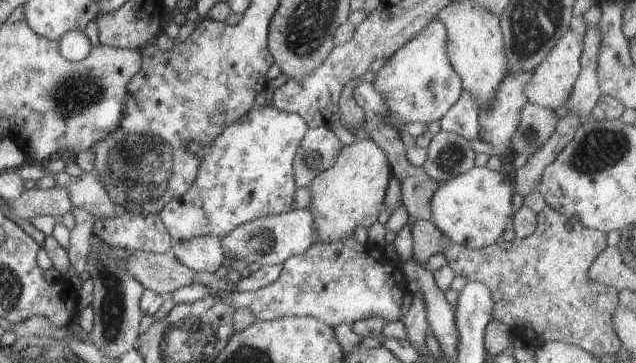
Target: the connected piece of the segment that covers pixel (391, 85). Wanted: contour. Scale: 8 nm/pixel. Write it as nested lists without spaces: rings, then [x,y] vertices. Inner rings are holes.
[[[434,18],[413,39],[387,57],[381,70],[375,72],[372,84],[385,100],[387,113],[381,116],[381,121],[387,127],[400,131],[410,123],[428,125],[440,120],[456,103],[463,84],[449,64],[446,41],[447,28]]]

